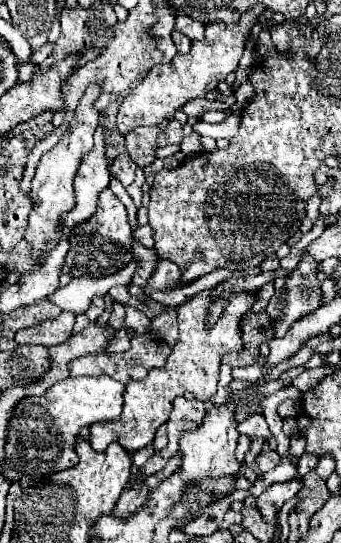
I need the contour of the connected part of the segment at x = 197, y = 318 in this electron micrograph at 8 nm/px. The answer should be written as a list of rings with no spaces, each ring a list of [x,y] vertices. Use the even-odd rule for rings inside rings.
[[[201,291],[191,301],[177,307],[177,323],[179,323],[179,339],[173,345],[173,351],[165,363],[165,367],[149,371],[149,375],[141,381],[129,381],[125,387],[125,403],[123,413],[117,421],[109,423],[93,423],[91,425],[91,437],[89,443],[95,451],[105,451],[107,445],[113,441],[121,443],[127,451],[137,451],[149,445],[155,437],[155,431],[169,419],[173,399],[177,395],[183,395],[185,391],[191,391],[197,399],[207,401],[217,393],[217,381],[219,381],[219,365],[221,357],[229,351],[243,349],[241,341],[241,319],[243,315],[253,307],[257,301],[255,293],[233,293],[223,291],[223,299],[227,299],[227,307],[223,311],[223,317],[215,325],[207,325],[207,313],[213,301],[213,291]]]

